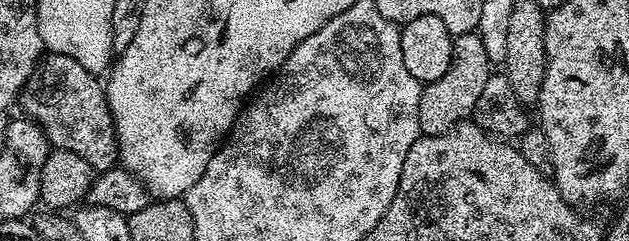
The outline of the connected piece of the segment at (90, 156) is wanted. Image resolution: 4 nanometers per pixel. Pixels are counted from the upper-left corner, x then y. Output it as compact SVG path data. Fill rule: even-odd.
M47 52L35 65L32 75L16 98L21 112L44 131L51 146L67 149L84 159L96 171L115 168L118 161L118 140L110 109L106 106L104 85L95 74L84 71L76 59Z

